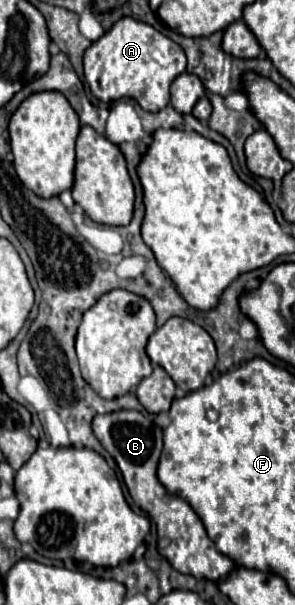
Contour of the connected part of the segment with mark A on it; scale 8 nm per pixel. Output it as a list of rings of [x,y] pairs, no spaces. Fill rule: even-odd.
[[[123,17],[85,51],[83,65],[85,81],[97,99],[109,103],[129,97],[145,111],[161,111],[169,103],[169,85],[185,71],[187,59],[177,43],[151,25]]]

